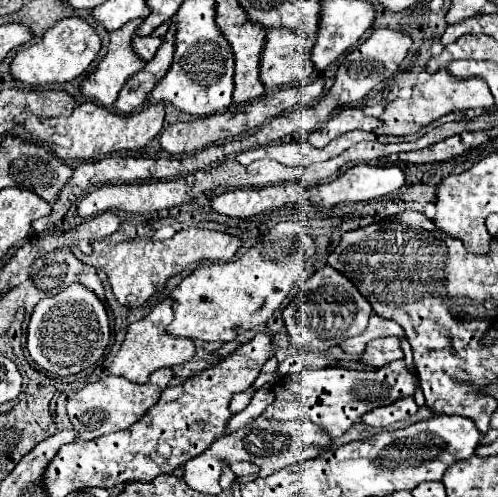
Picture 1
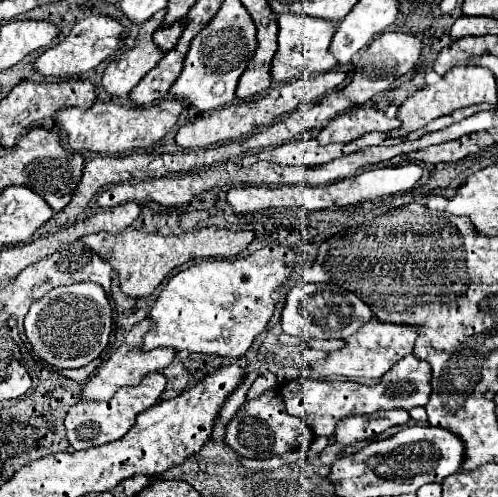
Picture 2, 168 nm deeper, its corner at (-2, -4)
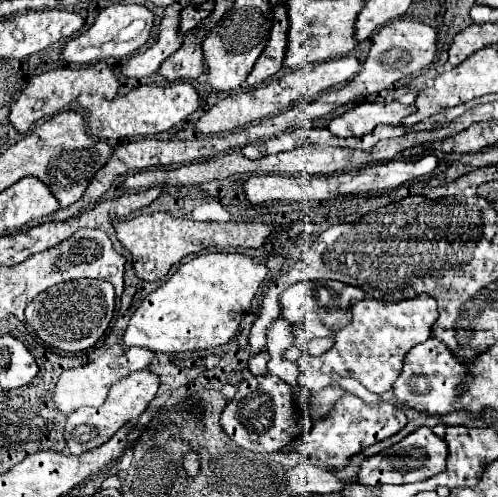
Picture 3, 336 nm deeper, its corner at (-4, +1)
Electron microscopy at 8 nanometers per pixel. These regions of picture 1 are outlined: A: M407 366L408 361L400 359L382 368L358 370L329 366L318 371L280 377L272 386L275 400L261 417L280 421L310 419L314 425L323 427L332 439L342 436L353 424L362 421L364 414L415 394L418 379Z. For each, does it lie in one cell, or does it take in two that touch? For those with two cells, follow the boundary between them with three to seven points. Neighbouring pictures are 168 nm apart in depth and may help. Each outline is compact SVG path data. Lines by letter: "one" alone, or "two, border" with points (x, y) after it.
A: one

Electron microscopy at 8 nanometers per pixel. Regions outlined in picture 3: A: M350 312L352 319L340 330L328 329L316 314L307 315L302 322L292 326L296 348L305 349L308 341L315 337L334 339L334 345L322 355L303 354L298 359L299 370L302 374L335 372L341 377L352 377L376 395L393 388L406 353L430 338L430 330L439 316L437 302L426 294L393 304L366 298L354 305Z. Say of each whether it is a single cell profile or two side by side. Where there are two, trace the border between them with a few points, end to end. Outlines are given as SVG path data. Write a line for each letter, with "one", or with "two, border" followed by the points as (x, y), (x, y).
A: one

